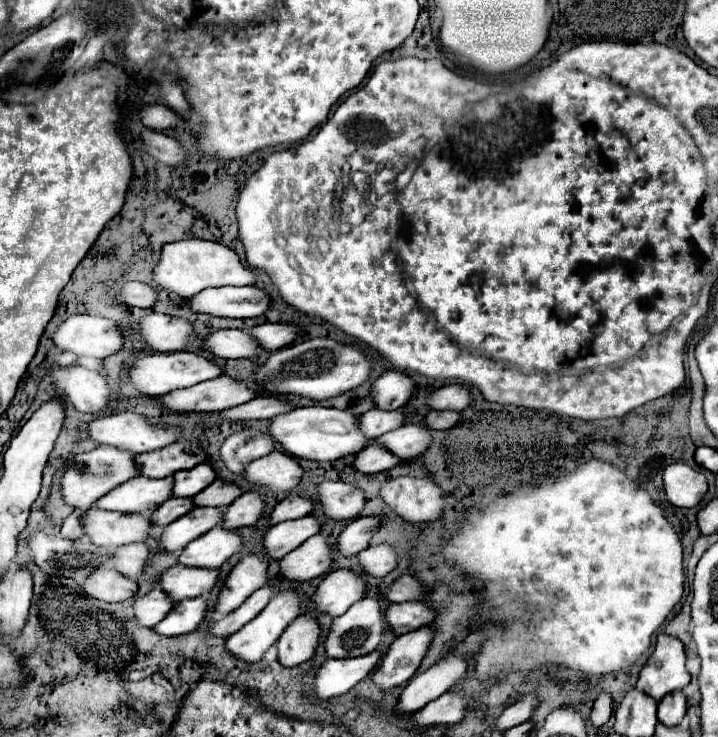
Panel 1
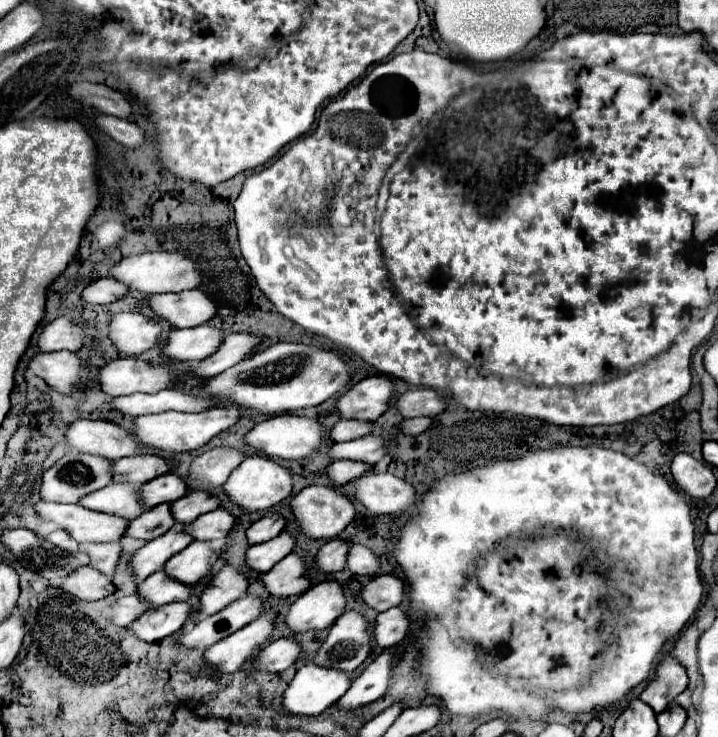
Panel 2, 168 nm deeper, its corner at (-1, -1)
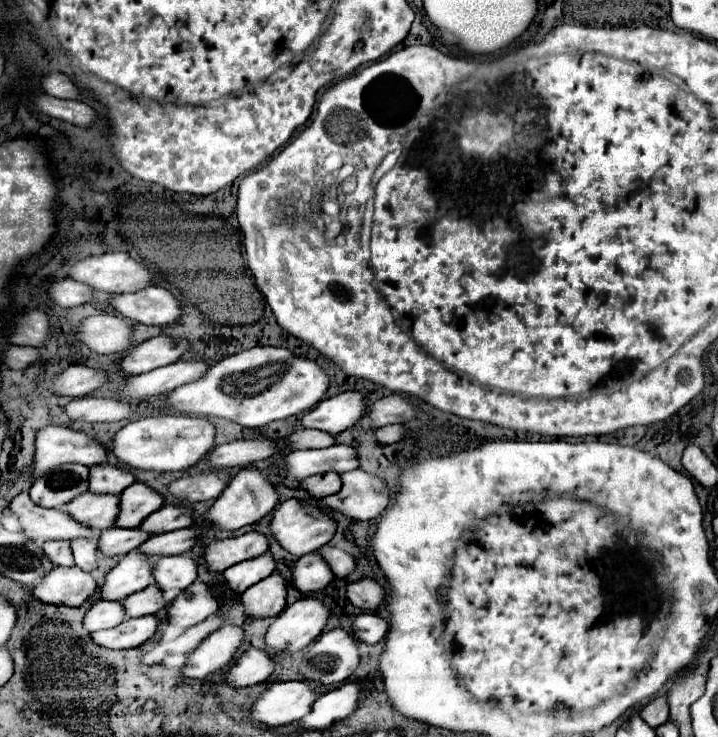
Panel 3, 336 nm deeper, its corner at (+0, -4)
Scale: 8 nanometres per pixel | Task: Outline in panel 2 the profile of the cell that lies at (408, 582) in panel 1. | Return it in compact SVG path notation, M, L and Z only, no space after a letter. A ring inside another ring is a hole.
M378 575L362 589L364 601L376 611L388 611L400 605L404 597L404 583L396 575Z

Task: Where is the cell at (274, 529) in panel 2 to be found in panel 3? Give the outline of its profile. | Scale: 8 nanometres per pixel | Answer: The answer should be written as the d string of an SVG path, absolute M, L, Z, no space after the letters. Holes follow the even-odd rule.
M249 532L237 538L225 538L225 540L211 542L203 552L203 560L211 572L223 574L233 564L265 554L267 548L269 548L269 540L263 534Z

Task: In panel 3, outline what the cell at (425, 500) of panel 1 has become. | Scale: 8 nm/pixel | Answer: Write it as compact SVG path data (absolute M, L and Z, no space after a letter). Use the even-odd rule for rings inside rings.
M353 470L341 474L341 490L337 494L325 496L321 506L341 512L353 520L377 518L389 504L389 490L383 480L371 476L363 470Z

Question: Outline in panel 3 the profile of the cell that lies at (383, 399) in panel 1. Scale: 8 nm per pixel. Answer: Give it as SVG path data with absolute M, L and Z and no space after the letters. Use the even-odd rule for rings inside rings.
M343 392L333 398L321 400L311 412L301 418L301 428L315 428L337 436L351 428L365 410L365 396L361 392ZM353 422L353 424L349 424Z

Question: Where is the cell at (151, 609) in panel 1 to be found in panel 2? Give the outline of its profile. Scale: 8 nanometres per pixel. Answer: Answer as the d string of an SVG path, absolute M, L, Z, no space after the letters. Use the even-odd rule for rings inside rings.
M130 595L130 597L118 599L118 601L112 605L112 615L110 615L110 619L112 619L114 625L126 627L126 625L134 623L142 613L146 613L146 611L150 611L150 609L154 609L154 607L152 607L152 605L146 605L146 601L142 601L142 597Z

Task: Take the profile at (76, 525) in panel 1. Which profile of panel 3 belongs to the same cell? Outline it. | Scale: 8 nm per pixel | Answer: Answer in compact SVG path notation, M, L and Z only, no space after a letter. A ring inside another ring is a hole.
M65 540L45 542L43 552L45 552L45 556L49 556L49 560L55 566L73 566L73 554L69 548L69 542L65 542Z

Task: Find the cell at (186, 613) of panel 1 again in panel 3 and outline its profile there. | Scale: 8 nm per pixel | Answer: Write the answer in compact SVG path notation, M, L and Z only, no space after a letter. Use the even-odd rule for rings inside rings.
M141 616L123 620L119 626L109 630L97 630L91 634L91 640L97 646L109 650L123 650L123 648L137 648L147 642L157 628L157 616Z

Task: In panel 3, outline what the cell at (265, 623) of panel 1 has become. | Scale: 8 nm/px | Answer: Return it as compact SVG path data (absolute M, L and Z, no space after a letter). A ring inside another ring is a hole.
M221 626L217 632L211 632L197 648L189 654L187 664L183 666L185 678L205 678L207 674L221 674L237 646L243 640L243 630L237 626Z

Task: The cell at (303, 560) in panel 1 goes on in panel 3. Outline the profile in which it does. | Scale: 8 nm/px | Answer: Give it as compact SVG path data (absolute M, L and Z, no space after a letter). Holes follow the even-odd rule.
M273 572L265 580L253 584L241 594L241 606L245 616L255 618L273 618L285 608L287 600L287 586L281 574Z

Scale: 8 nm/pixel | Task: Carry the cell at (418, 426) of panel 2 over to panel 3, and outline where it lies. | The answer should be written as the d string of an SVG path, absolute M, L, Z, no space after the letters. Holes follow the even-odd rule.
M393 424L393 426L383 426L383 428L377 428L375 430L375 438L379 444L393 444L397 440L401 440L403 436L403 426L399 424Z

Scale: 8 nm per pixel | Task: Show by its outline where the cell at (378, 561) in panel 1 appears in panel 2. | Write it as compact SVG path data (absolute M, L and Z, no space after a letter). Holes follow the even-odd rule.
M352 545L350 553L348 553L348 565L346 565L352 573L356 575L368 575L374 577L380 573L380 563L374 557L374 553L364 547L364 545Z

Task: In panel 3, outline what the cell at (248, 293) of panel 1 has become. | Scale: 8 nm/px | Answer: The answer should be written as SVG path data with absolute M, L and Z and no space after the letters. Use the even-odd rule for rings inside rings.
M147 286L137 292L117 294L109 300L109 306L129 320L155 326L177 322L181 314L177 298L161 286Z

